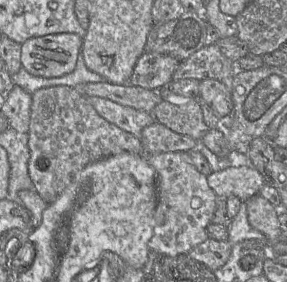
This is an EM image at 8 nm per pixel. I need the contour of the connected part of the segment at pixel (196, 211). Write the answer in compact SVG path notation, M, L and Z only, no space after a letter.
M186 152L145 154L156 174L157 204L155 226L149 241L151 252L176 256L188 254L191 249L208 239L206 228L216 209L216 194L189 160Z

